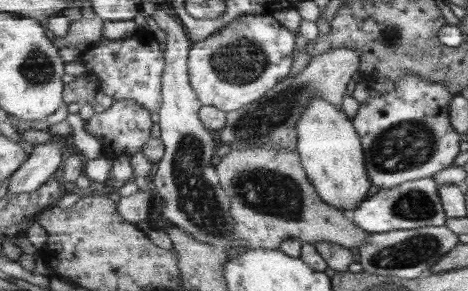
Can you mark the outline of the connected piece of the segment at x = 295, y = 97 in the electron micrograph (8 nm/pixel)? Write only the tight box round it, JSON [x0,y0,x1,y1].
[221,48,361,150]

